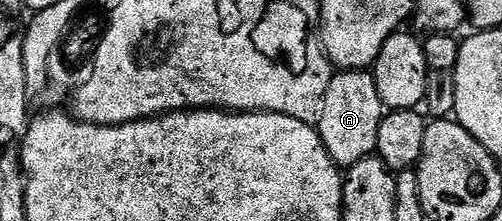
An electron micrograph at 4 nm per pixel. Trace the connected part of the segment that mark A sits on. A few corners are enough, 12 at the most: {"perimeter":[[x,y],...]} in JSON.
{"perimeter":[[368,70],[333,73],[318,129],[341,168],[376,154],[386,107]]}

